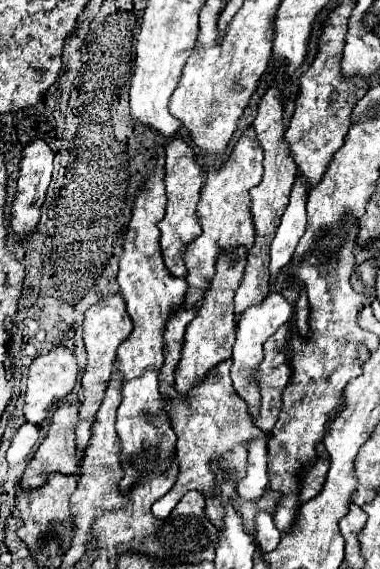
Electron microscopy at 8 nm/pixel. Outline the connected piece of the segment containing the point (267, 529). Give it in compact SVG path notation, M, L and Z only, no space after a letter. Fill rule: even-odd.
M260 511L256 521L254 521L254 527L256 527L256 539L258 539L258 545L260 545L260 551L268 553L280 543L280 531L276 531L270 513Z

